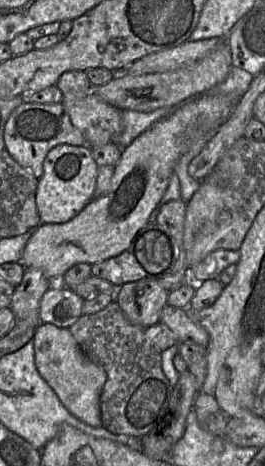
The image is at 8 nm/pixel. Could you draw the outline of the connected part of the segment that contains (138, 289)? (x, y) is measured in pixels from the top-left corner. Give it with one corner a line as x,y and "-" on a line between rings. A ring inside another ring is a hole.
157,279
140,280
118,287
114,300
132,324
147,328
159,322
168,294

